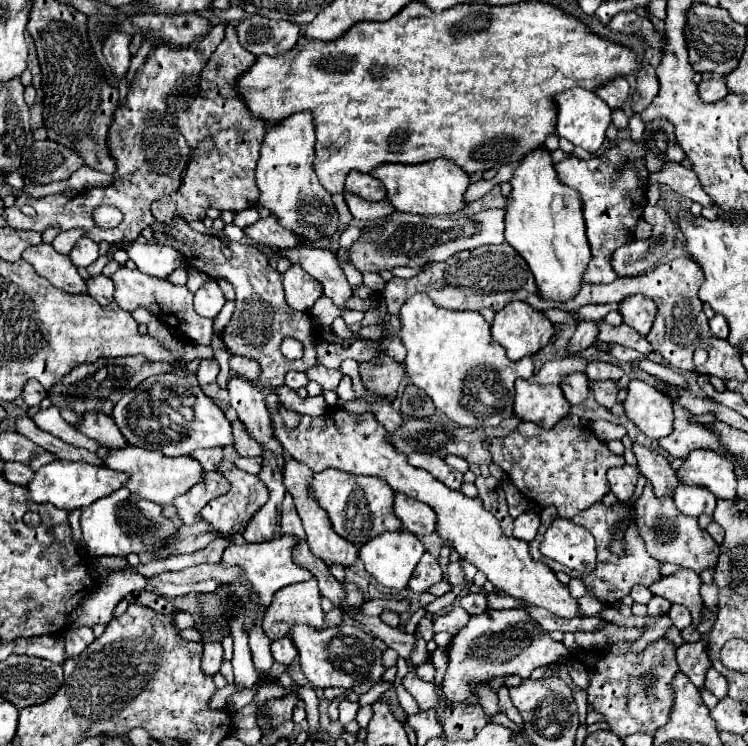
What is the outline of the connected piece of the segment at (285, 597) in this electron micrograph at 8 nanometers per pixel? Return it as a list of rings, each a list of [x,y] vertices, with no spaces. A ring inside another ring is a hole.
[[[312,578],[278,590],[264,614],[262,628],[270,640],[278,640],[288,636],[290,628],[296,624],[322,628],[322,622],[324,612],[320,608],[318,582]]]

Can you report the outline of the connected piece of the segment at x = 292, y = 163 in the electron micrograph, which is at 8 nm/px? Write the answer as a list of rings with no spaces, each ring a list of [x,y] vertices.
[[[310,112],[292,114],[280,124],[270,124],[260,148],[256,166],[256,184],[260,188],[260,206],[268,208],[284,228],[300,234],[300,208],[334,208],[330,194],[318,182],[312,170],[314,158],[314,116]]]

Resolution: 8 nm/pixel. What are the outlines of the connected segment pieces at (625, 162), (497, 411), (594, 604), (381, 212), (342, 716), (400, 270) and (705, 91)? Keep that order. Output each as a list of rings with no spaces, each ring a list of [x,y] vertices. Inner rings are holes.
[[[619,142],[608,148],[602,156],[596,156],[590,160],[568,158],[554,166],[558,180],[574,188],[582,198],[586,236],[592,248],[592,260],[588,264],[584,282],[610,284],[618,278],[610,264],[610,256],[616,248],[626,244],[626,240],[634,238],[634,224],[638,216],[642,216],[642,210],[646,206],[646,198],[634,170],[634,162],[638,158],[644,158],[642,146],[634,142]]]
[[[414,294],[400,308],[400,322],[402,322],[400,338],[408,350],[406,374],[410,376],[412,384],[422,388],[432,398],[434,406],[440,412],[444,412],[452,422],[456,422],[458,426],[486,428],[486,426],[498,426],[502,420],[514,414],[514,394],[516,394],[514,382],[516,378],[530,378],[534,374],[534,362],[532,358],[522,358],[518,362],[508,360],[504,348],[492,340],[490,324],[480,316],[480,312],[442,310],[426,294]],[[474,374],[478,374],[478,380],[468,384],[468,376]]]
[[[586,592],[582,597],[578,599],[580,616],[593,616],[599,613],[606,606],[599,601],[597,601],[592,592]]]
[[[346,190],[342,194],[344,194],[344,200],[346,200],[346,204],[348,204],[348,208],[350,208],[350,212],[352,212],[352,216],[356,220],[362,220],[362,222],[366,222],[366,220],[378,220],[382,216],[392,214],[390,204],[386,204],[386,202],[382,206],[380,202],[362,200],[360,196],[354,196],[352,192],[346,192]]]
[[[347,698],[339,702],[339,721],[346,725],[356,718],[356,714],[360,708],[358,702],[350,702]]]
[[[399,266],[391,269],[391,273],[402,279],[409,279],[418,275],[424,267]]]
[[[714,78],[714,80],[708,80],[708,82],[700,82],[698,94],[700,94],[702,102],[718,102],[728,94],[728,88],[726,88],[724,78],[720,78],[720,80]]]

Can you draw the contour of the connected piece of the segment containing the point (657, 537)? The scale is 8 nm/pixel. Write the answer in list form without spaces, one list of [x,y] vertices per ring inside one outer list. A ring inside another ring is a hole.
[[[646,482],[644,492],[640,498],[632,502],[634,514],[636,514],[636,524],[640,528],[640,536],[646,542],[646,548],[650,556],[654,556],[660,562],[672,562],[680,564],[682,568],[692,568],[694,572],[702,572],[708,566],[714,566],[720,554],[718,544],[710,538],[708,532],[702,532],[698,528],[698,520],[690,520],[688,516],[682,516],[678,508],[674,506],[672,498],[658,500],[650,488],[650,482]]]

